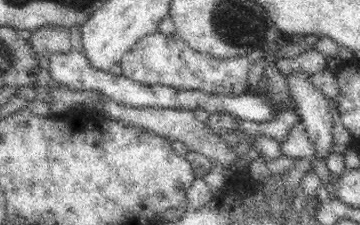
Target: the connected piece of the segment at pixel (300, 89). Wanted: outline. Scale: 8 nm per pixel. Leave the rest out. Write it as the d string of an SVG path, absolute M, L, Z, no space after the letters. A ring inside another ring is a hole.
M295 70L286 76L293 98L295 113L316 145L316 156L326 159L332 148L334 122L329 98L312 82L312 75Z

